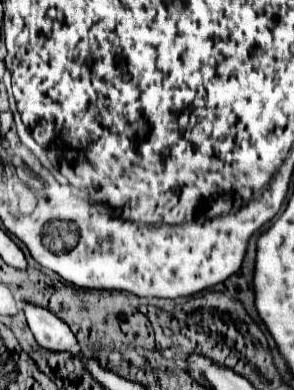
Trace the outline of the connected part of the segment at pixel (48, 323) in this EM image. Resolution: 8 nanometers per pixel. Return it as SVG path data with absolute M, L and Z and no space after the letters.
M22 300L20 308L40 346L48 350L70 350L76 344L76 338L68 324L64 324L56 314L52 314L44 306Z

